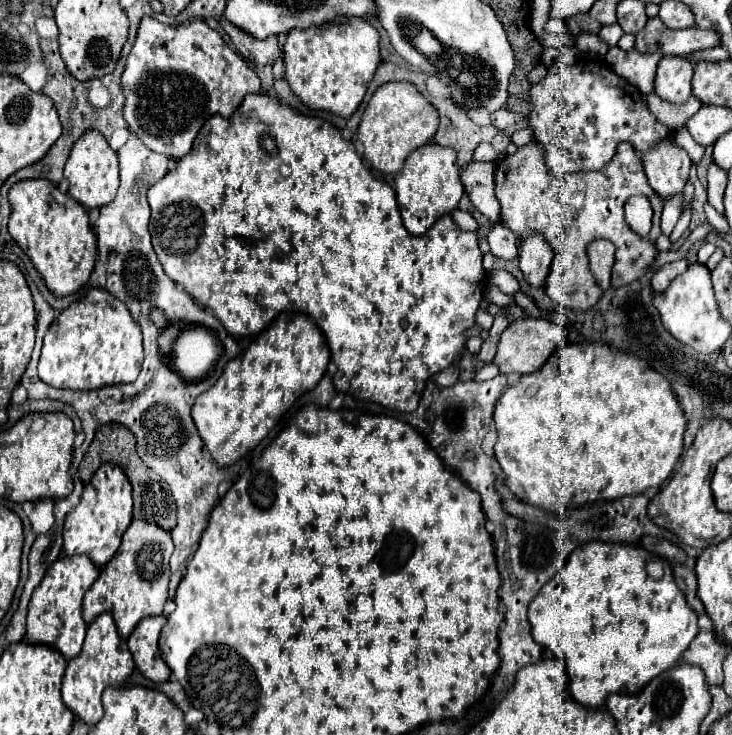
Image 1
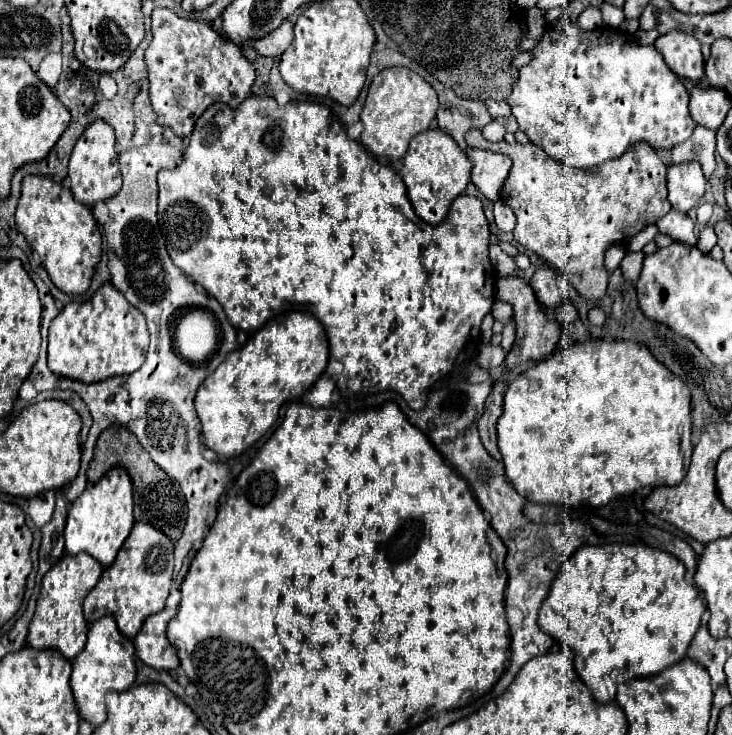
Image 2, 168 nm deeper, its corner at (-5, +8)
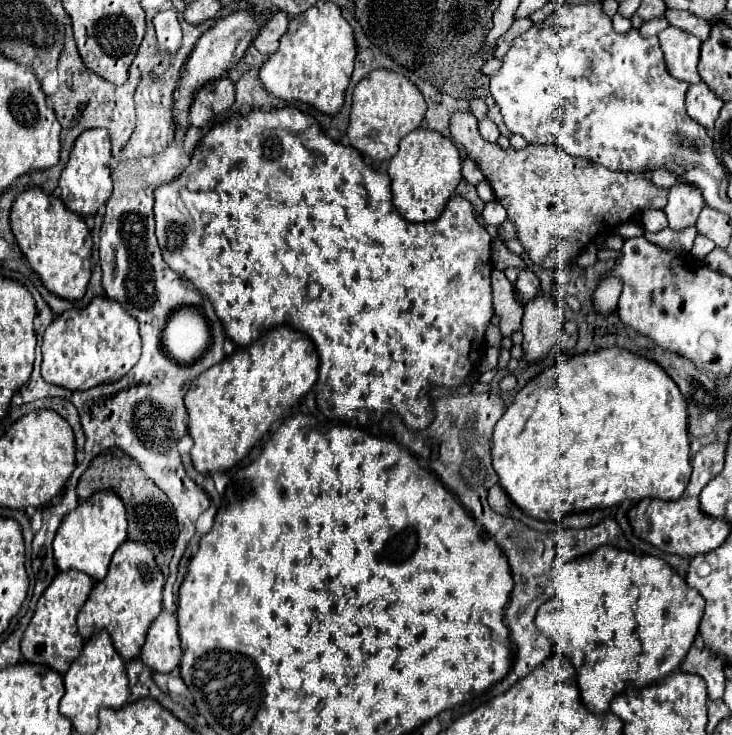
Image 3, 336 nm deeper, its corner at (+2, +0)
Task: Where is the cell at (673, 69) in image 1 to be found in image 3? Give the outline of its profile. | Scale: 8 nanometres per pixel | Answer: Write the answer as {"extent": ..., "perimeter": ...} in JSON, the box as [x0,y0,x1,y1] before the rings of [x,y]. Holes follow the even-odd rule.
{"extent":[658,26,702,84],"perimeter":[[[668,26],[666,30],[662,30],[658,38],[660,38],[660,46],[662,46],[662,52],[668,64],[668,72],[688,84],[700,82],[700,74],[696,66],[698,66],[698,54],[700,54],[702,40],[674,26]]]}

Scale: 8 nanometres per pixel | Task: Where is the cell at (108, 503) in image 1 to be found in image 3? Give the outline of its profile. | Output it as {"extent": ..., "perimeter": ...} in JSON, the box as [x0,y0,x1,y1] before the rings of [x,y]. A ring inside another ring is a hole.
{"extent":[54,492,126,582],"perimeter":[[[96,492],[92,498],[78,504],[60,524],[54,538],[54,560],[60,570],[80,570],[100,582],[108,574],[108,564],[116,548],[126,542],[126,510],[122,500],[110,492]]]}

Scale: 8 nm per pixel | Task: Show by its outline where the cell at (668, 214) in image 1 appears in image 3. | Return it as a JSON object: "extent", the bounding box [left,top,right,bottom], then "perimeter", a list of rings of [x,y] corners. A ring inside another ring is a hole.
{"extent":[642,210,668,232],"perimeter":[[[646,210],[642,214],[642,224],[648,232],[660,232],[668,226],[668,220],[666,220],[664,210]]]}

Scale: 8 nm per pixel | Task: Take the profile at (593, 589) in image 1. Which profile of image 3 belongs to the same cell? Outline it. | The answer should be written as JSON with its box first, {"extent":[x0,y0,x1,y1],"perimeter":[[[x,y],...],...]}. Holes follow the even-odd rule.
{"extent":[536,546,704,714],"perimeter":[[[600,546],[592,554],[560,566],[554,572],[554,588],[556,596],[538,608],[536,626],[572,660],[584,706],[596,714],[608,712],[612,698],[622,692],[624,682],[644,688],[680,668],[704,614],[702,596],[670,564],[650,554],[638,556],[614,546]]]}

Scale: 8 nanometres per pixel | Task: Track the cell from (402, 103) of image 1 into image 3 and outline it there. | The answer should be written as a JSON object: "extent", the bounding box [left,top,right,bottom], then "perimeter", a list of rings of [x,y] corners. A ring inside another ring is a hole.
{"extent":[346,70,424,160],"perimeter":[[[372,70],[354,88],[346,136],[350,144],[364,156],[372,160],[390,160],[398,152],[400,140],[420,126],[424,114],[424,96],[406,76],[392,70]]]}

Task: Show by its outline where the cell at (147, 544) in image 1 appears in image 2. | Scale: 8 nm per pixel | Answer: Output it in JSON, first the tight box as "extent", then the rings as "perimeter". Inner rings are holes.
{"extent":[83,522,173,640],"perimeter":[[[135,522],[115,562],[103,570],[97,586],[85,596],[83,602],[85,620],[91,624],[105,614],[113,614],[119,630],[129,640],[133,640],[145,618],[165,608],[165,600],[171,590],[171,572],[173,572],[173,540],[163,536],[163,532],[159,532],[151,524]]]}

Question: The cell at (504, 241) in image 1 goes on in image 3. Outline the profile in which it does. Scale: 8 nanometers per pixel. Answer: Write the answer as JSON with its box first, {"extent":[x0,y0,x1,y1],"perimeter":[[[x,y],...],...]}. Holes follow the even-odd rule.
{"extent":[482,200,506,226],"perimeter":[[[496,200],[486,202],[486,204],[484,204],[484,210],[482,210],[482,218],[484,218],[484,222],[486,222],[486,224],[502,226],[502,222],[506,220],[504,206],[502,206],[502,204],[496,204]]]}

